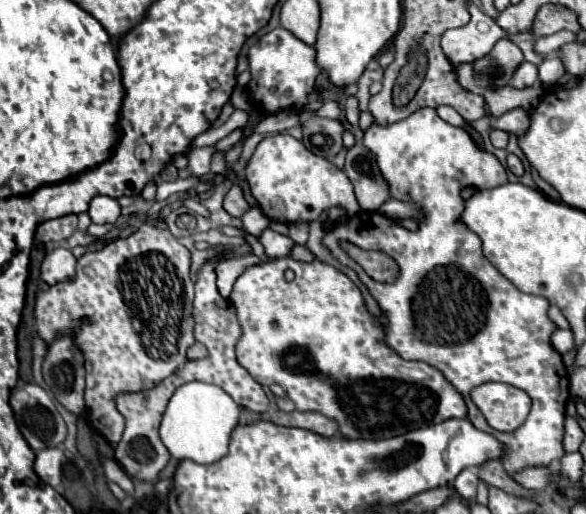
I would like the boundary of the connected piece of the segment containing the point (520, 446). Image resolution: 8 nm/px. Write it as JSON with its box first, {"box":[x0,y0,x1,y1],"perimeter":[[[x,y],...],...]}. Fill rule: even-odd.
{"box":[322,107,570,477],"perimeter":[[[424,107],[412,113],[408,119],[402,119],[394,125],[380,127],[370,125],[364,131],[364,145],[376,155],[378,169],[386,183],[390,185],[390,195],[398,201],[408,201],[416,205],[420,213],[418,229],[410,231],[406,227],[396,225],[394,219],[374,211],[374,213],[356,213],[348,217],[344,223],[338,223],[330,227],[324,233],[322,245],[346,267],[354,269],[360,277],[360,281],[366,285],[370,295],[380,305],[386,325],[384,325],[384,345],[394,349],[402,359],[406,361],[424,361],[432,367],[436,367],[450,385],[464,397],[468,407],[468,421],[490,435],[494,435],[502,443],[502,465],[504,471],[514,477],[526,467],[534,465],[550,465],[552,461],[564,457],[564,415],[566,415],[566,403],[570,397],[568,389],[568,371],[560,357],[560,353],[550,345],[550,333],[556,329],[554,323],[548,319],[548,301],[538,295],[526,295],[518,291],[486,257],[482,255],[482,241],[480,237],[470,231],[462,223],[462,209],[464,199],[460,197],[462,187],[498,187],[508,183],[506,169],[502,163],[490,153],[480,149],[472,137],[462,129],[454,127],[446,121],[442,121],[434,109]],[[342,239],[352,241],[360,249],[366,251],[382,251],[388,257],[392,257],[398,265],[398,277],[392,283],[378,283],[366,271],[354,263],[338,245]],[[486,381],[502,381],[508,385],[514,385],[518,389],[524,389],[528,397],[532,399],[532,409],[526,417],[526,421],[516,431],[496,431],[490,429],[490,425],[484,421],[482,413],[476,409],[476,405],[470,401],[470,389],[476,385],[482,385]]]}

